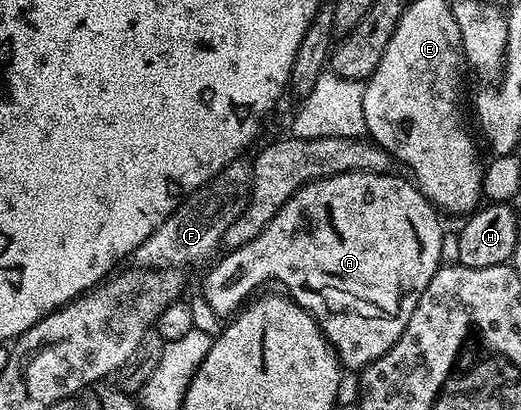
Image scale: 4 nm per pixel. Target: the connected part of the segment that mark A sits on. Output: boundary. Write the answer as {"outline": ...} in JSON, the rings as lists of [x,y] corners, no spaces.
{"outline":[[[348,170],[346,174],[316,178],[300,186],[253,240],[238,250],[222,253],[208,267],[210,270],[201,282],[201,294],[210,312],[225,320],[241,309],[241,294],[252,295],[253,286],[274,278],[285,286],[284,293],[319,324],[342,367],[350,366],[357,372],[379,360],[403,336],[403,328],[407,328],[419,296],[442,265],[443,228],[437,217],[433,203],[421,195],[416,185],[396,178],[393,172],[372,174]]]}

